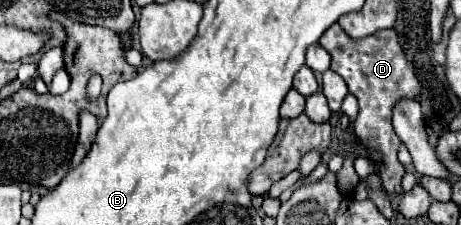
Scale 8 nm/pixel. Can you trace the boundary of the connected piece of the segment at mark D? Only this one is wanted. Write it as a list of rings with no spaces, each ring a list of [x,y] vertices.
[[[334,23],[318,41],[330,55],[332,55],[332,71],[336,71],[348,85],[348,91],[356,95],[360,111],[354,121],[354,133],[370,151],[376,151],[380,159],[374,159],[380,169],[378,175],[382,177],[382,185],[386,193],[402,193],[400,179],[404,175],[404,167],[396,157],[400,147],[398,135],[392,127],[392,107],[398,97],[412,97],[416,99],[420,93],[420,81],[416,79],[414,69],[410,69],[402,47],[398,43],[398,35],[394,29],[384,29],[364,39],[352,39],[338,23]]]

